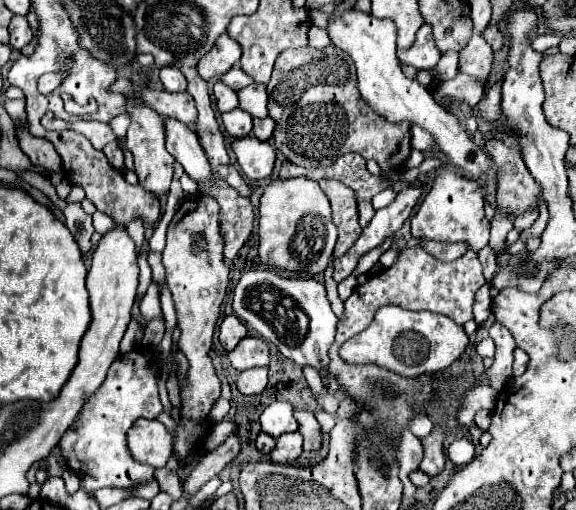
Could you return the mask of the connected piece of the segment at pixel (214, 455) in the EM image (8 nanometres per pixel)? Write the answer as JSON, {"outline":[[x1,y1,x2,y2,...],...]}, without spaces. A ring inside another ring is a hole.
{"outline":[[235,422,235,432,225,438,223,444,219,444,215,450,201,456,199,464,191,470,187,476,183,488,187,494,197,492,205,482,209,482,213,476,217,476,237,454,241,452,241,436,239,436,239,422]]}

